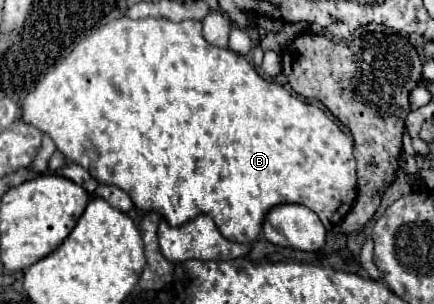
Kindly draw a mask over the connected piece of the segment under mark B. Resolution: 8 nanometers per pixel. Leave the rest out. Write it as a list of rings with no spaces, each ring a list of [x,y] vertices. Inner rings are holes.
[[[121,16],[113,22],[107,22],[105,26],[85,36],[59,66],[49,68],[39,77],[33,90],[23,98],[23,106],[21,106],[23,122],[49,134],[57,150],[67,160],[89,170],[89,174],[99,184],[119,186],[121,190],[129,192],[129,198],[139,210],[161,214],[167,220],[167,224],[173,228],[185,224],[187,220],[193,220],[199,214],[207,214],[213,218],[219,232],[227,240],[251,244],[261,234],[261,222],[265,214],[273,206],[287,204],[287,202],[307,206],[321,218],[321,222],[327,228],[339,224],[349,214],[353,202],[357,200],[357,168],[355,168],[355,156],[353,156],[353,138],[347,132],[343,132],[337,126],[337,122],[333,122],[317,106],[291,96],[281,84],[263,80],[243,56],[235,54],[229,48],[217,48],[217,46],[207,44],[201,30],[203,30],[203,24],[199,20],[171,22],[167,18],[153,18],[153,16],[143,18],[143,20]]]

